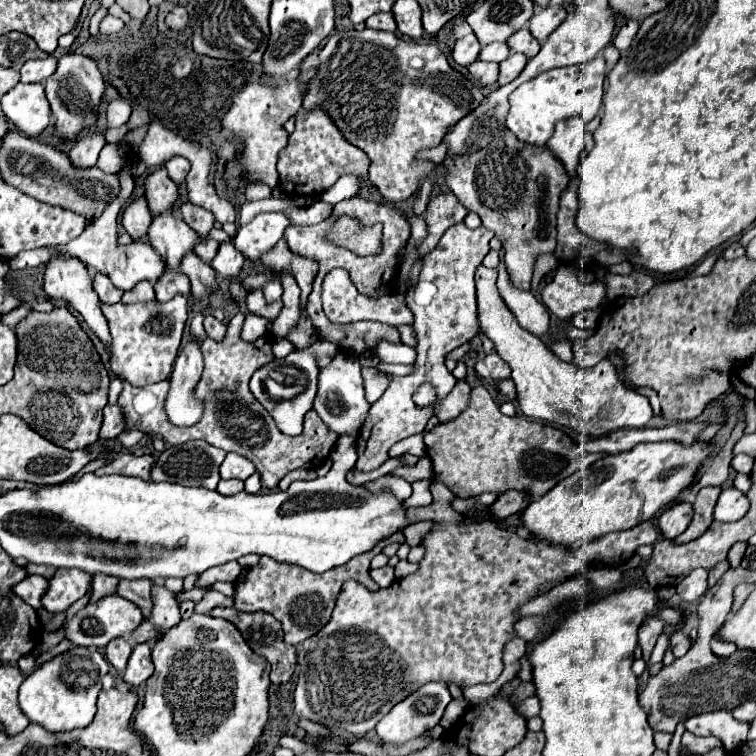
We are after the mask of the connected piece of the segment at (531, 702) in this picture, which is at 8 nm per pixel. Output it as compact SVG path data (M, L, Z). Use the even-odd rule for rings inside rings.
M530 696L526 700L522 700L518 704L518 712L524 716L524 718L532 718L532 716L538 716L540 712L540 706L538 706L538 698L536 696Z

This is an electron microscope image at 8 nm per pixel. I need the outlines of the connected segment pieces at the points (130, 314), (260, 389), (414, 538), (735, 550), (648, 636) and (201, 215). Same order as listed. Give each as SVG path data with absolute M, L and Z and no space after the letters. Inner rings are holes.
M176 296L170 302L144 304L102 304L102 312L112 334L112 370L134 386L148 386L166 380L172 372L174 358L180 348L180 338L186 322L186 298Z
M314 342L304 350L296 350L288 354L286 358L274 360L262 368L258 368L250 380L250 390L252 394L262 402L262 406L274 416L278 428L286 432L288 436L296 436L302 432L302 420L304 414L312 408L316 390L318 390L318 356L332 356L338 354L336 346Z
M426 520L426 522L416 522L416 524L408 524L402 534L406 538L408 546L418 546L422 542L422 536L426 536L426 532L430 532L430 528L434 528L436 522Z
M738 542L738 544L734 544L734 546L730 548L730 552L728 552L728 562L730 562L730 566L734 566L734 568L740 566L746 548L748 548L748 542Z
M648 616L646 622L640 628L640 646L642 646L642 652L644 652L644 660L646 662L648 662L650 654L652 654L652 648L656 644L662 628L664 628L664 622L658 616Z
M190 202L182 204L180 210L182 210L182 216L184 216L186 224L190 228L194 228L202 238L206 238L208 232L214 228L214 222L216 220L214 220L214 214L212 212L206 212L204 208L198 208L198 206L190 204Z

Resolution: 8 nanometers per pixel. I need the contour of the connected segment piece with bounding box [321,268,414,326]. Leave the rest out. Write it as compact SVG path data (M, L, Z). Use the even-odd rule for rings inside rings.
M334 268L332 272L328 272L328 276L324 278L322 283L322 308L324 314L330 318L330 322L338 322L338 324L346 324L346 322L358 322L358 320L378 320L384 324L392 324L392 326L402 326L402 324L414 324L414 314L410 312L410 308L406 308L406 300L404 294L398 296L378 296L378 298L368 298L364 294L360 294L352 280L350 274L342 268Z

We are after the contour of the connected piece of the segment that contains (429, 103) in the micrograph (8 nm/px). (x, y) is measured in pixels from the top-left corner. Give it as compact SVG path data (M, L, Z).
M366 28L362 32L342 30L326 38L324 48L320 50L320 66L316 68L316 76L310 80L308 92L304 96L304 108L308 112L320 108L330 114L342 136L350 144L364 150L372 160L370 182L388 202L402 202L414 196L420 188L420 182L436 168L428 160L418 160L418 152L436 148L446 130L466 116L466 112L472 112L482 98L484 96L480 88L456 72L436 44L418 44L392 32Z

